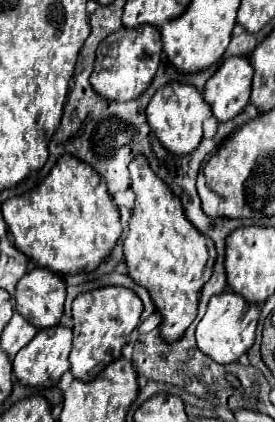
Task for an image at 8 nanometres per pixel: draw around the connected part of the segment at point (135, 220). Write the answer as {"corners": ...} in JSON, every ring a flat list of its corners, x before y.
{"corners":[[137,155,129,163,129,173,131,189,135,193,135,207,129,219,129,233,123,241,125,265,129,277,151,293,151,299,161,315,159,329,163,341,175,343,185,335,187,327,197,317,201,287,213,273,215,245,185,219,181,201,151,171,145,155]]}

